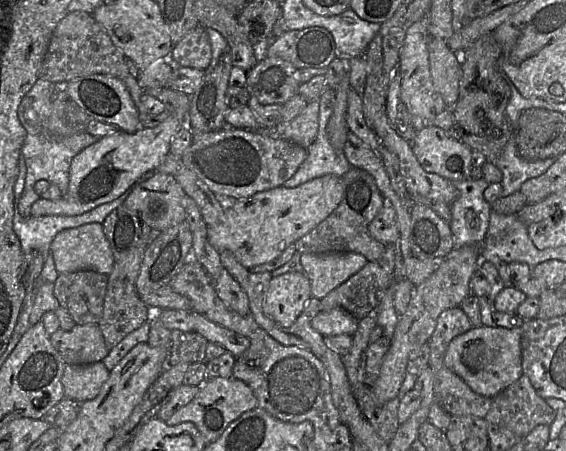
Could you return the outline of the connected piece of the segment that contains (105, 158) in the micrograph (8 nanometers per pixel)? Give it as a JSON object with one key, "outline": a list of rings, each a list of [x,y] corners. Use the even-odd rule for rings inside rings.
{"outline":[[[170,114],[165,121],[154,128],[140,127],[133,133],[116,130],[99,138],[72,159],[67,193],[53,201],[40,197],[32,205],[31,216],[77,216],[112,202],[143,174],[156,171],[170,152],[171,141],[182,126],[187,125]]]}

